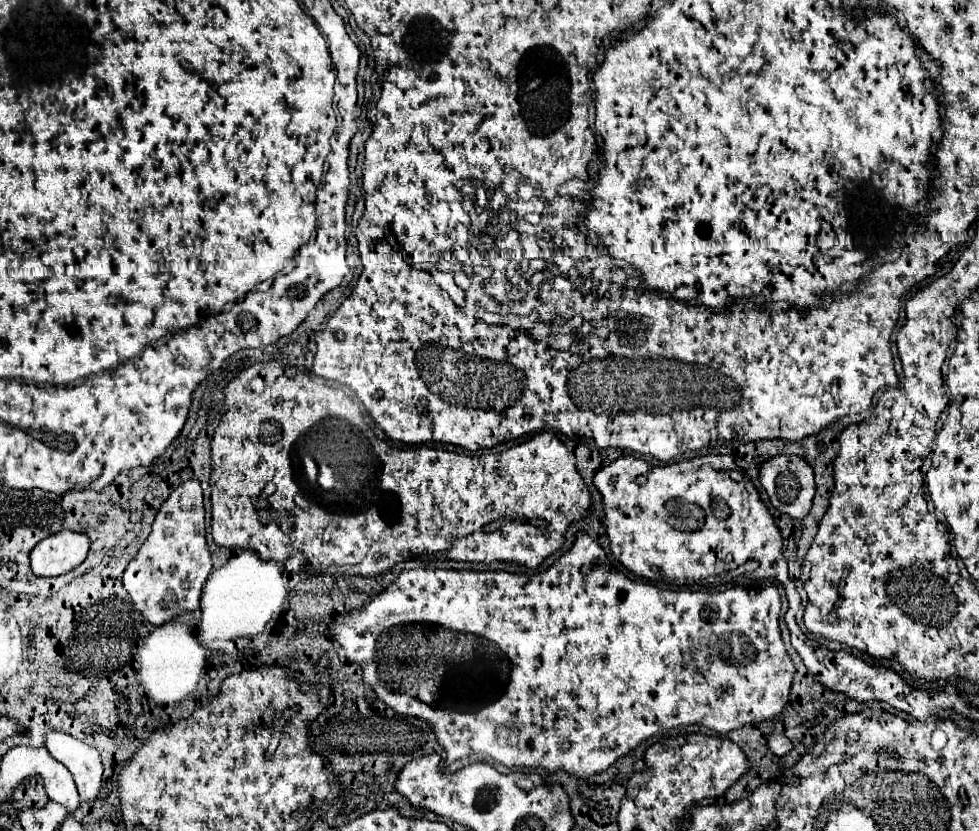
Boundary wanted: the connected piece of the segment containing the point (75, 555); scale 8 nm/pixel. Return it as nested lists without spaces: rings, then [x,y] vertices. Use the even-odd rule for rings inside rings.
[[[58,532],[46,540],[42,540],[30,554],[30,568],[34,576],[50,578],[62,576],[74,568],[78,568],[86,554],[90,542],[86,534],[78,532]]]

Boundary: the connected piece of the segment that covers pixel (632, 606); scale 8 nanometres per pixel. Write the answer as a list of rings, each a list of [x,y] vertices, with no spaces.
[[[578,532],[572,548],[562,554],[550,568],[536,574],[516,574],[508,570],[478,572],[444,568],[404,570],[390,586],[370,596],[370,600],[362,608],[340,614],[326,628],[326,634],[342,646],[350,662],[358,664],[358,668],[362,670],[364,684],[374,690],[378,700],[382,700],[386,706],[400,714],[424,720],[432,728],[440,746],[448,754],[446,766],[464,756],[484,754],[490,756],[494,762],[504,764],[506,768],[542,768],[548,774],[564,770],[576,778],[590,778],[608,770],[618,758],[624,758],[644,740],[652,738],[662,730],[698,724],[718,734],[728,734],[736,728],[742,728],[744,724],[764,722],[768,718],[778,716],[788,702],[788,692],[794,676],[794,664],[786,654],[784,642],[780,638],[778,616],[780,594],[776,586],[760,586],[760,590],[732,586],[724,592],[709,594],[687,588],[660,589],[651,583],[634,581],[622,572],[614,570],[612,566],[604,564],[604,550],[598,546],[598,542],[592,540],[586,532]]]

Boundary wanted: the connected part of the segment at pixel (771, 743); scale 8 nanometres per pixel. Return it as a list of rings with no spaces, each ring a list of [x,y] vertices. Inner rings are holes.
[[[770,734],[768,736],[768,748],[772,750],[772,754],[782,758],[792,750],[792,742],[783,734]]]

